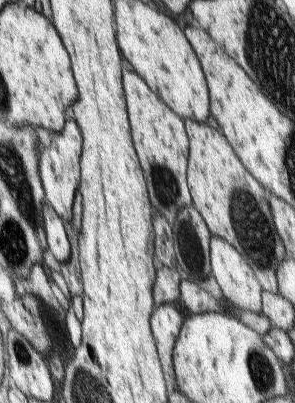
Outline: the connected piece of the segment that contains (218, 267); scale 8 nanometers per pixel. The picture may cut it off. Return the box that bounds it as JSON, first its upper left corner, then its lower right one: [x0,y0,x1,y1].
[209,235,263,314]

